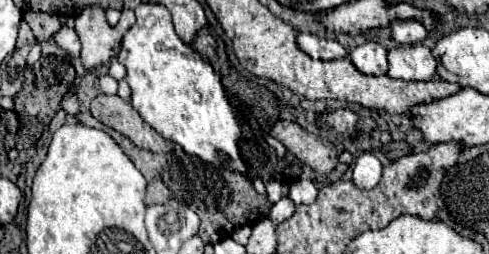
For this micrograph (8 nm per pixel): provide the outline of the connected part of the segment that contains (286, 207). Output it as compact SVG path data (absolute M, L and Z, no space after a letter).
M283 197L281 201L277 201L277 203L271 207L269 219L271 219L275 225L279 225L281 221L289 219L289 217L293 215L293 211L295 211L295 203L293 203L289 197Z

